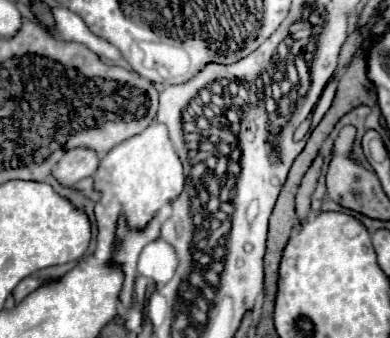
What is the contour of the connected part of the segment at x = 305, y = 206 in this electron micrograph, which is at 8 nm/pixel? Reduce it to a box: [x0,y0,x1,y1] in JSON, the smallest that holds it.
[297,153,323,223]

